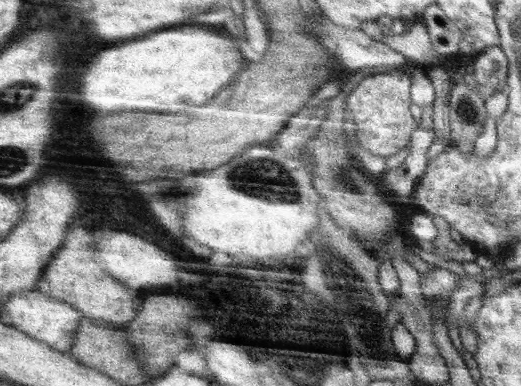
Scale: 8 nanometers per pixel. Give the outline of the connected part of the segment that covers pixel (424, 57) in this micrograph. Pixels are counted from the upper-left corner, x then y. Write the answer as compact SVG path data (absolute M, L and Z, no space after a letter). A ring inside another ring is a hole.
M420 22L414 23L411 31L394 36L385 35L383 41L391 47L397 48L401 53L407 54L416 65L425 66L433 69L443 64L454 62L458 55L443 55L435 51L435 42L429 28Z

